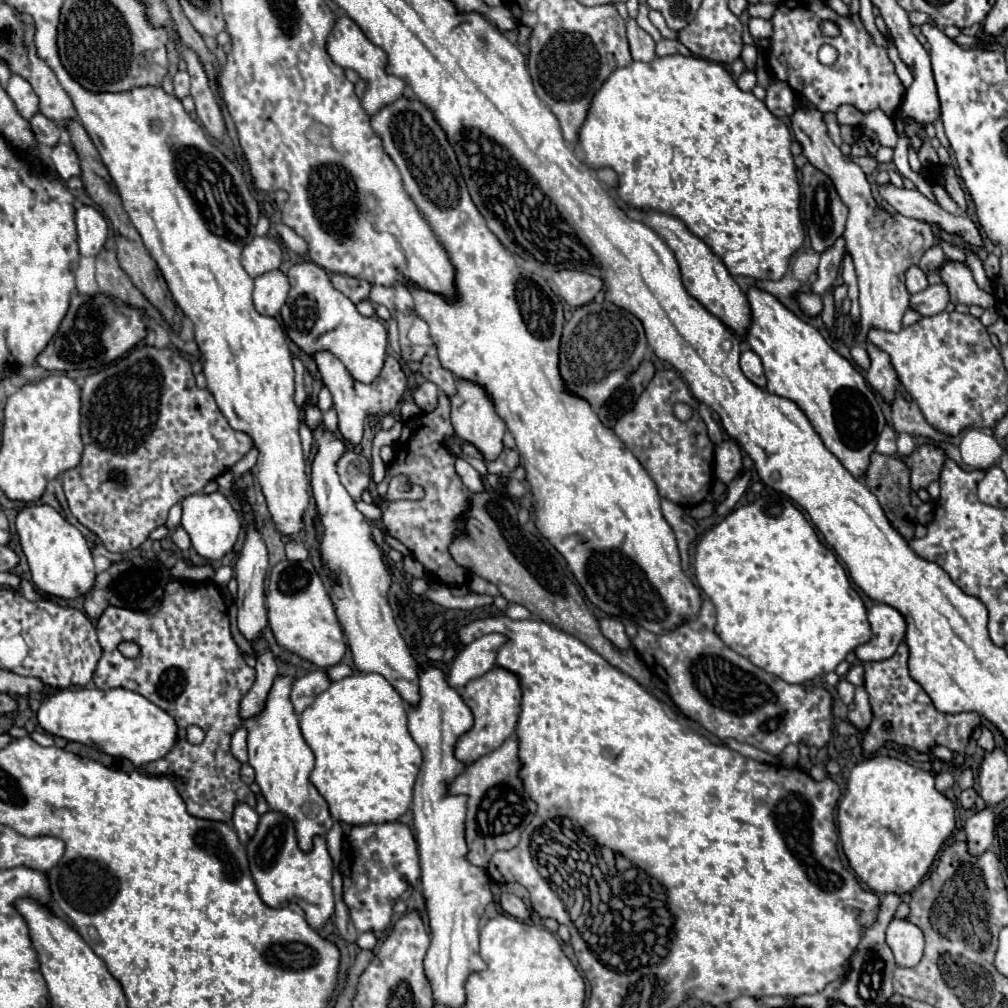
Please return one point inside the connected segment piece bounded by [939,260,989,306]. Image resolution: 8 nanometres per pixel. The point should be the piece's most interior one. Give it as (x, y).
(959, 280)

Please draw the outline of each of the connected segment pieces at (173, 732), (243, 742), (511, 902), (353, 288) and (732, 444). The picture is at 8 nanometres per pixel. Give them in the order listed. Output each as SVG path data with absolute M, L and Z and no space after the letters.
M65 688L45 700L37 712L45 732L65 740L81 742L109 756L121 756L135 766L163 758L179 740L179 726L173 716L155 706L145 696L125 688Z
M239 728L231 738L231 753L241 763L248 762L247 730Z
M501 894L501 906L507 914L519 918L519 920L529 920L529 910L521 898L515 894Z
M331 274L331 282L339 292L343 292L355 304L359 304L361 300L369 300L371 284L363 278L353 278L353 276L345 276L345 274Z
M725 440L715 448L715 476L729 484L743 468L741 448L735 440Z

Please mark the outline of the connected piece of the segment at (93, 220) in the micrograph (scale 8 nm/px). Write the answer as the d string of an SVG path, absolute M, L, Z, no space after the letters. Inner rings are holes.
M79 206L75 212L75 224L81 256L95 256L103 248L109 234L105 218L93 206Z

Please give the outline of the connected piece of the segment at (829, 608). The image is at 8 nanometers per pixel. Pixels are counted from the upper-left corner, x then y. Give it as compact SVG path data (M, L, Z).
M783 494L739 506L711 528L697 546L695 578L717 608L715 632L721 640L755 666L789 684L803 684L833 672L851 650L871 638L865 602L855 588L851 596L851 582L845 568L835 558L835 552L819 540L801 510Z

